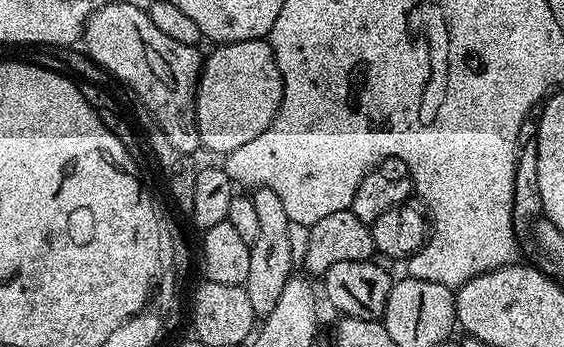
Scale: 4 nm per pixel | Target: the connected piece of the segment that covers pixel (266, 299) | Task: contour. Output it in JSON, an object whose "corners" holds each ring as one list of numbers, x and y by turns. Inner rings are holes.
{"corners":[[268,187,254,188,251,195,258,218,257,241,250,243,251,256,249,257,249,277,245,284,249,293,249,301,253,301,256,316,266,317,273,313,273,307,283,295,285,283,293,274,291,266,297,263,297,255,291,252,291,218,285,213,285,205,281,205,281,197,273,193]]}

